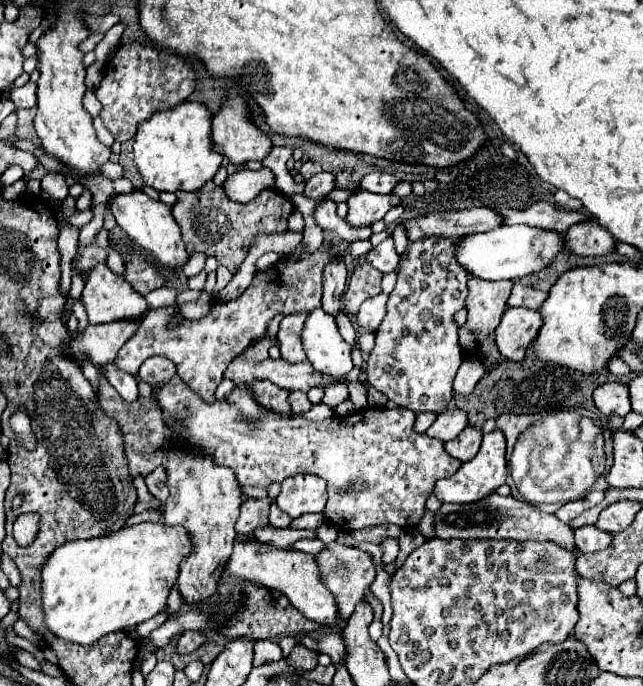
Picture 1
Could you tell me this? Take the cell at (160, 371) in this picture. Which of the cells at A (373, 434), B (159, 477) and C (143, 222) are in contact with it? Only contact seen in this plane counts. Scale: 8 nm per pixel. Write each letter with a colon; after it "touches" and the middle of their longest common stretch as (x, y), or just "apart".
A: touches (165, 381)
B: apart
C: apart

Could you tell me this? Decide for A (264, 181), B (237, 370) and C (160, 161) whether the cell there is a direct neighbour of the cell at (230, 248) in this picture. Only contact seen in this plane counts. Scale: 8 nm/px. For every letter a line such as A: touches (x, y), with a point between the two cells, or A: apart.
A: touches (247, 201)
B: apart
C: touches (195, 189)

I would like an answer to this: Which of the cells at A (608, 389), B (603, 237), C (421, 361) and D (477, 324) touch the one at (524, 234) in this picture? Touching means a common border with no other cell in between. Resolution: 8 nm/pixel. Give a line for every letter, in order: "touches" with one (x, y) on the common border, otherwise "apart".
A: apart
B: touches (563, 242)
C: touches (456, 260)
D: touches (492, 280)

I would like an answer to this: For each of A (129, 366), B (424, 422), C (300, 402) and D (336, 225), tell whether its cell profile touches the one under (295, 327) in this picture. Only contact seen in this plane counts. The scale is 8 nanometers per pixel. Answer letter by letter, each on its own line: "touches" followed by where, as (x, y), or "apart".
A: touches (297, 312)
B: apart
C: apart
D: apart

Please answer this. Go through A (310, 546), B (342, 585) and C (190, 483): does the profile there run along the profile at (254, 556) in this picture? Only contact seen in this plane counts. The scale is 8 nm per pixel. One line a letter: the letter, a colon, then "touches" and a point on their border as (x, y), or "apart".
A: touches (303, 551)
B: touches (328, 590)
C: touches (230, 554)

